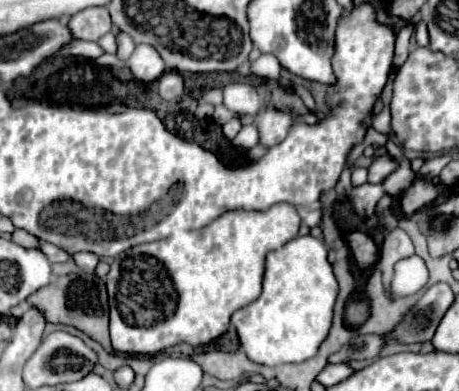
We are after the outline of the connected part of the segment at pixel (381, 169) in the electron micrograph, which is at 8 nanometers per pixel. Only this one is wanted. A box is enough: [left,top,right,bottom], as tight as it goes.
[369,156,397,184]

